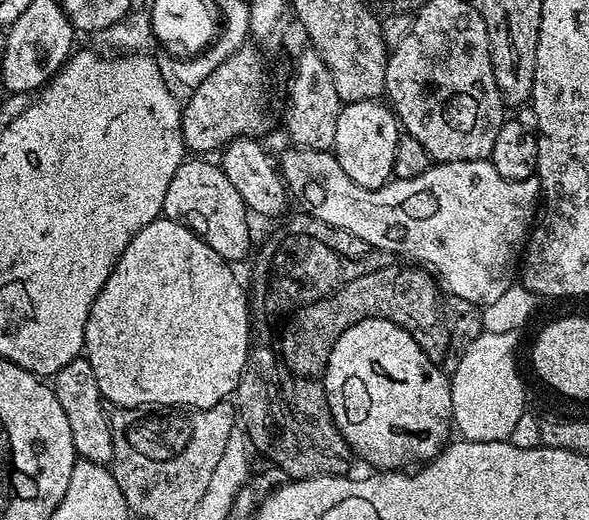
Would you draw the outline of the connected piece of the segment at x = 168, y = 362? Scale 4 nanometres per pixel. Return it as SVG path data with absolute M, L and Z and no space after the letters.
M161 216L157 221L148 223L148 227L144 227L130 240L128 247L124 247L124 255L120 255L112 275L108 275L108 283L104 283L100 295L96 295L96 303L92 303L92 311L86 324L84 356L88 363L92 363L96 383L100 383L100 391L107 402L130 409L141 409L148 405L207 409L227 400L233 394L244 371L250 346L250 302L243 282L241 285L237 275L230 269L233 269L231 262L216 255L216 251L212 251L212 247L204 243L204 239L197 237L188 227L167 217Z

